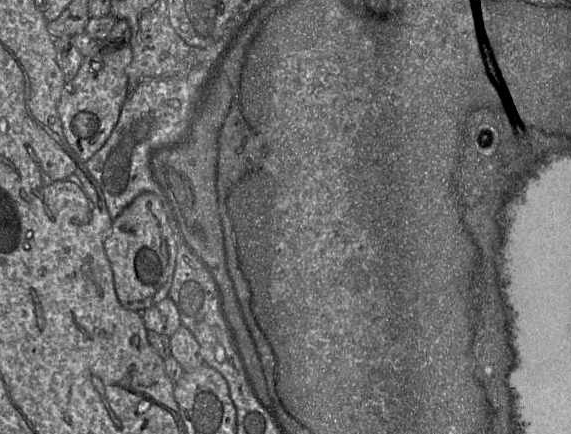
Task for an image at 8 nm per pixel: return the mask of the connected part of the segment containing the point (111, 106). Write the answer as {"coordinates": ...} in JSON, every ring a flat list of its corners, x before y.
{"coordinates":[[128,43,100,44,97,51,84,57,76,76,65,84,57,108,65,139,82,164,105,144,118,122,127,96,128,66,133,57]]}

